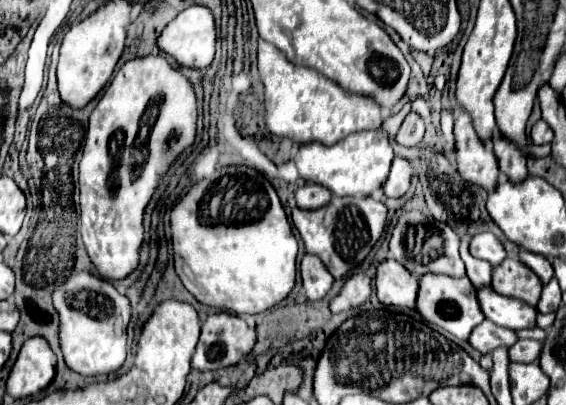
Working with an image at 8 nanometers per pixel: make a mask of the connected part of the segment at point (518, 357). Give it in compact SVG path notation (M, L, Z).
M519 339L508 352L512 362L530 363L539 358L542 344L536 340Z

